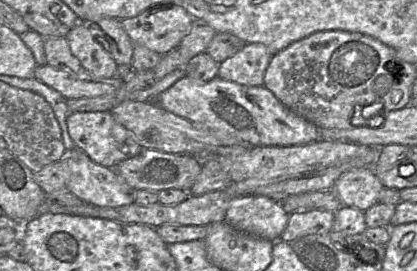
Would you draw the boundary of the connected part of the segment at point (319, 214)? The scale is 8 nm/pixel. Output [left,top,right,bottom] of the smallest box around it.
[281,209,334,242]

